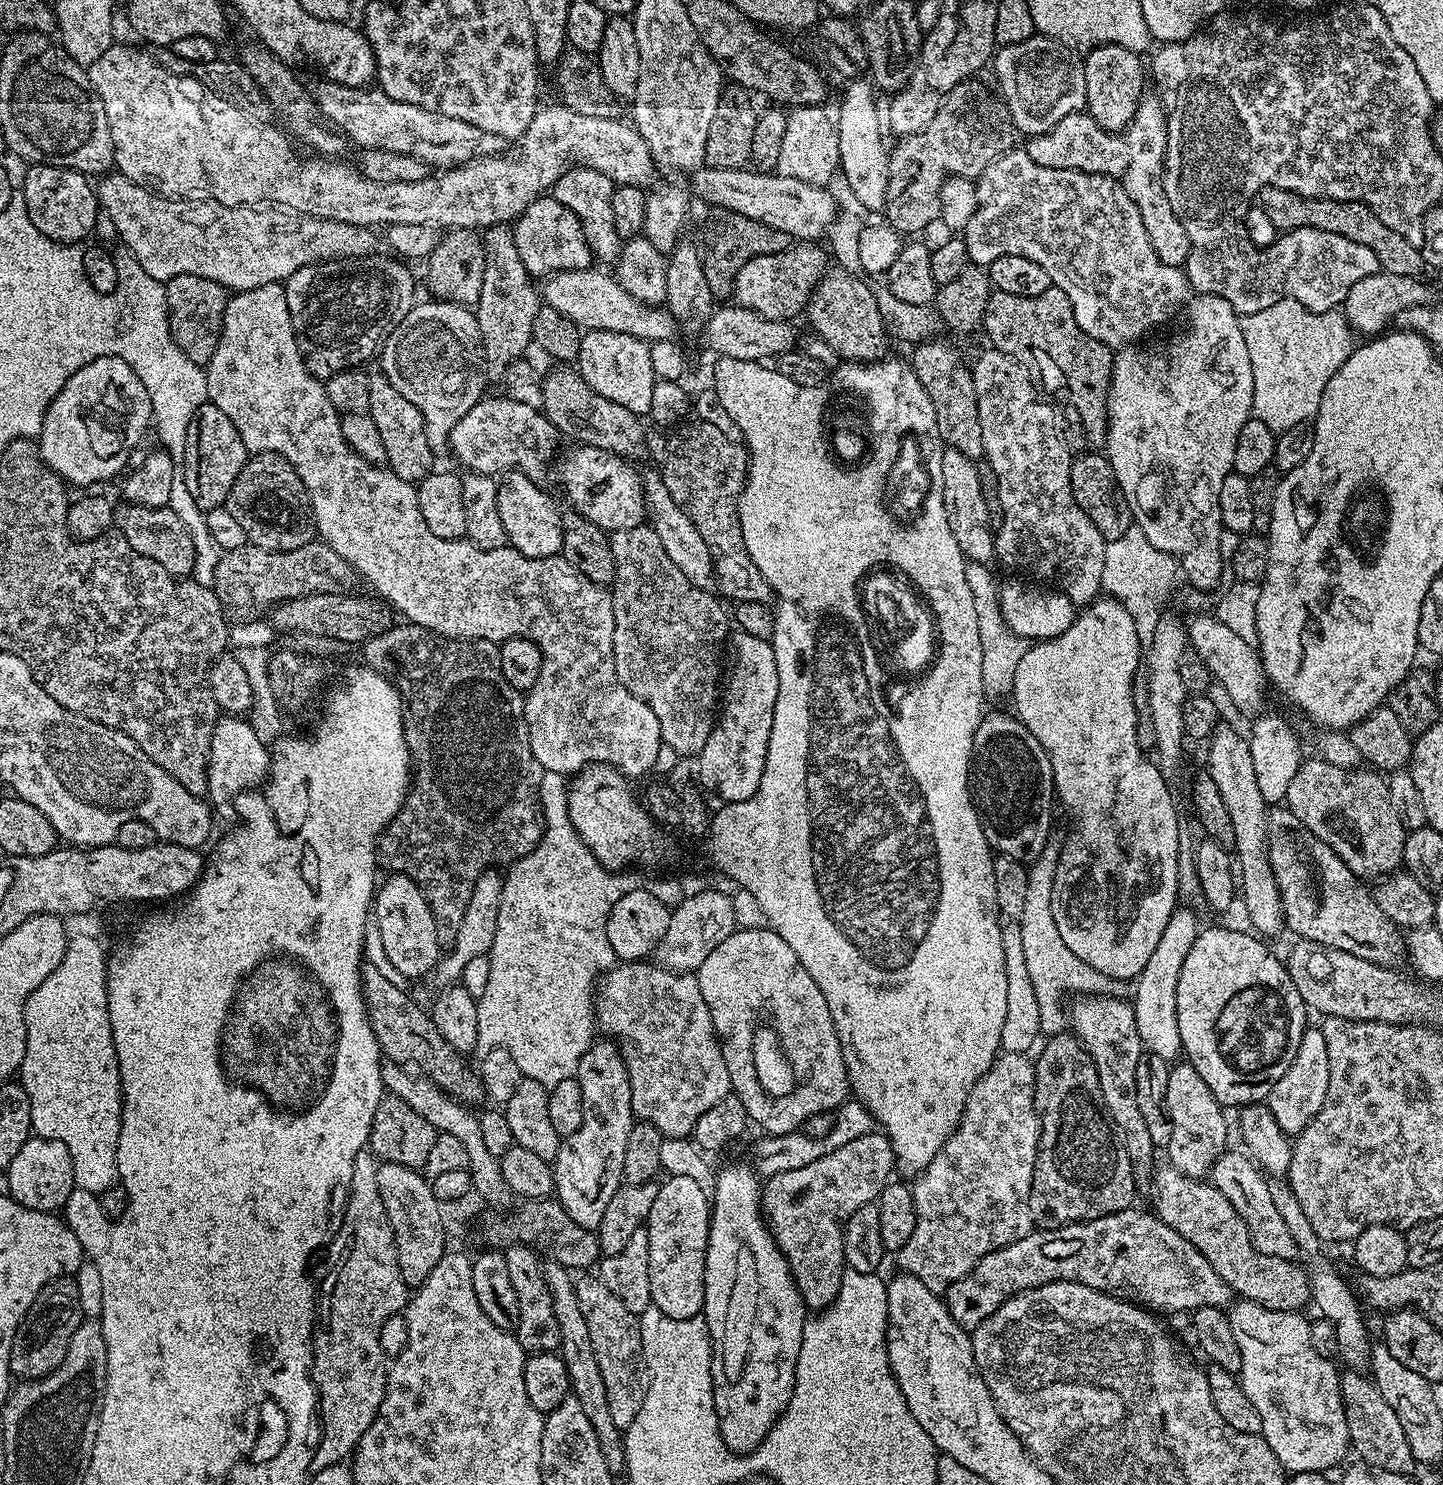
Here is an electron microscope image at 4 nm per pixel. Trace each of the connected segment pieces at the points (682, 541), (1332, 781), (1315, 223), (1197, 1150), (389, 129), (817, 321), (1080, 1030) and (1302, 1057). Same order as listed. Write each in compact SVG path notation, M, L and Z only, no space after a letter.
M643 469L640 481L644 491L644 515L654 534L658 534L658 542L662 542L662 550L666 550L670 562L674 562L674 566L678 566L678 570L682 570L682 574L686 574L686 578L694 586L705 590L715 589L716 566L712 563L712 551L703 541L702 534L698 534L698 526L694 526L694 522L686 518L678 502L670 498L670 490L666 490L661 469Z
M1319 758L1305 759L1294 778L1290 778L1286 806L1310 834L1326 842L1358 877L1383 878L1404 863L1406 830L1398 814L1394 814L1394 806L1390 806L1388 782L1379 771L1364 766L1330 766L1330 762Z
M1267 184L1258 193L1258 208L1264 211L1264 216L1273 224L1280 228L1281 233L1292 231L1294 228L1317 228L1318 230L1330 230L1330 234L1342 234L1342 238L1350 238L1350 242L1362 242L1362 246L1370 246L1378 258L1381 269L1390 274L1402 274L1403 276L1421 275L1420 271L1425 271L1424 254L1421 249L1415 248L1402 234L1390 230L1362 202L1353 200L1331 200L1330 198L1310 198L1309 196L1299 196L1297 192L1282 190L1278 186Z
M1176 1062L1168 1069L1170 1082L1166 1082L1166 1106L1168 1116L1172 1119L1172 1129L1170 1130L1170 1146L1166 1150L1169 1156L1171 1167L1176 1168L1184 1176L1189 1176L1195 1180L1204 1180L1209 1175L1216 1159L1229 1147L1228 1144L1228 1120L1224 1117L1225 1109L1210 1094L1210 1086L1202 1082L1202 1074L1194 1070L1194 1066L1187 1062Z
M329 79L320 83L324 84L318 85L314 91L314 104L319 115L339 129L351 143L353 140L357 149L377 148L394 154L410 154L436 170L463 166L472 160L498 156L505 151L506 141L498 134L478 130L478 126L470 126L470 122L443 116L410 102L398 102L375 87L351 88Z
M828 270L812 289L806 317L816 327L815 335L830 344L844 362L875 362L885 355L890 333L878 310L873 285L848 270Z
M1081 996L1073 999L1070 1004L1070 1032L1090 1054L1090 1058L1098 1070L1098 1082L1102 1086L1104 1109L1112 1120L1112 1126L1121 1148L1126 1150L1126 1154L1130 1158L1132 1173L1136 1176L1137 1185L1147 1185L1154 1172L1152 1155L1157 1155L1158 1150L1154 1146L1154 1142L1150 1142L1150 1130L1142 1118L1142 1110L1138 1110L1138 1058L1144 1055L1146 1049L1138 1034L1131 1003L1127 999L1117 996Z
M1320 1026L1312 1027L1305 1027L1298 1054L1294 1054L1294 1062L1290 1062L1290 1070L1286 1070L1286 1074L1274 1082L1274 1090L1270 1090L1266 1101L1270 1114L1274 1114L1274 1122L1278 1122L1278 1126L1290 1138L1306 1130L1318 1110L1322 1110L1330 1090L1330 1054L1326 1054L1324 1029Z

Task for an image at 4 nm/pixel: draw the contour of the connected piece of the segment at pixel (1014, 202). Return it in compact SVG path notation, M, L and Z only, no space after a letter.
M1013 150L1004 153L1003 156L989 159L985 164L984 171L976 180L976 197L978 198L978 206L974 210L974 218L970 218L970 222L966 222L962 233L969 261L987 266L1003 256L1018 254L1022 258L1030 258L1030 262L1038 262L1038 266L1042 266L1046 270L1046 274L1050 274L1052 287L1062 290L1066 294L1066 298L1070 298L1070 306L1074 310L1074 322L1078 322L1080 329L1090 338L1102 342L1107 348L1119 350L1139 341L1136 340L1139 336L1144 336L1151 328L1166 323L1176 311L1177 315L1185 307L1190 296L1190 285L1185 269L1166 266L1166 262L1162 262L1162 258L1158 258L1154 246L1150 246L1150 234L1146 234L1146 226L1138 206L1130 198L1130 194L1126 194L1124 187L1114 178L1103 176L1097 172L1084 172L1081 168L1038 166L1038 162L1034 162L1034 158L1030 158L1027 150L1020 150L1020 152Z

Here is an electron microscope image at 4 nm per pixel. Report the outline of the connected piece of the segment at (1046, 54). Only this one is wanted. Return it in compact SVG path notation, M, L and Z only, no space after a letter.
M1037 34L1026 38L1026 42L997 47L990 61L991 68L996 75L995 87L1010 110L1012 123L1017 133L1025 137L1046 134L1058 126L1066 114L1085 111L1088 99L1081 57L1049 36Z

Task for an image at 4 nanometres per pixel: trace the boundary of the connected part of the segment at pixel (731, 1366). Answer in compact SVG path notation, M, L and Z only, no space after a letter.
M751 1163L728 1164L716 1176L716 1189L710 1192L710 1219L708 1222L708 1245L706 1246L706 1274L704 1275L704 1311L702 1313L708 1333L712 1339L712 1393L714 1394L714 1410L718 1414L718 1426L726 1446L731 1452L747 1454L753 1452L766 1438L769 1430L776 1425L776 1420L786 1410L792 1397L796 1381L796 1363L798 1350L802 1346L806 1309L802 1294L798 1294L798 1286L792 1277L790 1266L782 1254L782 1250L774 1242L772 1231L768 1229L760 1206L762 1180Z

